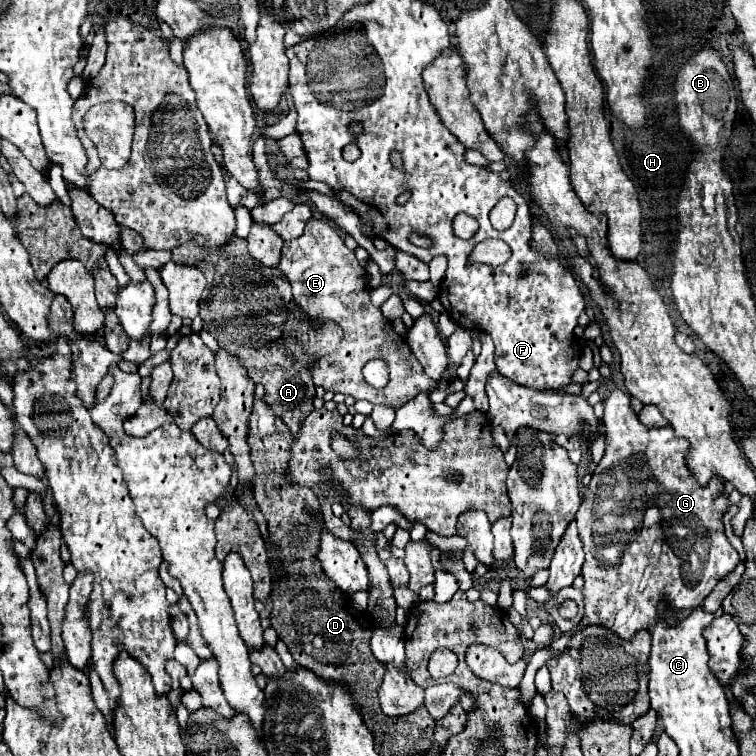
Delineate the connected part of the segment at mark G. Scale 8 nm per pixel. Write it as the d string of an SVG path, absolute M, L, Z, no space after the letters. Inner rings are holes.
M614 390L606 398L604 406L602 422L606 428L606 454L596 466L594 476L584 490L582 506L576 514L580 540L586 552L586 562L582 566L586 614L572 632L564 634L564 642L556 640L548 648L538 648L532 654L524 674L528 678L534 678L536 670L544 666L548 658L560 654L568 646L570 636L586 624L604 624L618 636L630 638L636 630L650 630L654 626L658 618L658 598L666 598L670 606L678 606L680 610L698 606L698 602L704 602L704 598L712 592L716 582L732 572L740 560L738 552L724 534L722 518L730 506L730 496L724 492L724 480L712 476L708 486L700 486L688 468L690 444L676 438L670 426L656 428L656 432L646 428L630 408L630 396L626 392Z

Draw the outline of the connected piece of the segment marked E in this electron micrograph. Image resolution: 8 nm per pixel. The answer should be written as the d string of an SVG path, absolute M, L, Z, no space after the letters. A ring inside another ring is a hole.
M310 218L302 236L284 242L278 268L282 268L282 272L288 276L294 300L310 318L336 320L344 328L344 338L336 354L322 358L310 368L316 386L392 408L402 406L402 402L408 402L420 390L432 392L438 388L438 382L428 378L420 362L410 354L404 336L396 334L392 324L388 326L388 320L384 320L380 308L372 306L366 270L360 266L354 252L346 248L342 236L326 218ZM376 358L384 360L390 370L390 382L382 390L372 388L362 376L366 362Z

